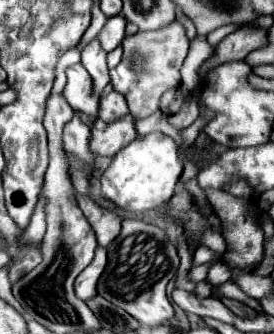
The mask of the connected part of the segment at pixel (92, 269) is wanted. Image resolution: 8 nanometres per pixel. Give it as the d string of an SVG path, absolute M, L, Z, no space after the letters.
M97 247L93 261L79 273L79 277L75 281L75 293L79 295L79 299L87 301L97 295L97 281L103 273L105 265L107 265L107 249Z

